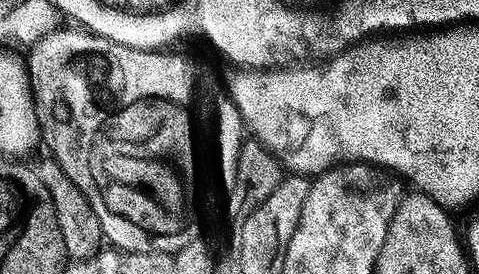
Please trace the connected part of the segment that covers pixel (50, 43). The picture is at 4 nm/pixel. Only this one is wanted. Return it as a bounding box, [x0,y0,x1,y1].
[26,28,246,254]

